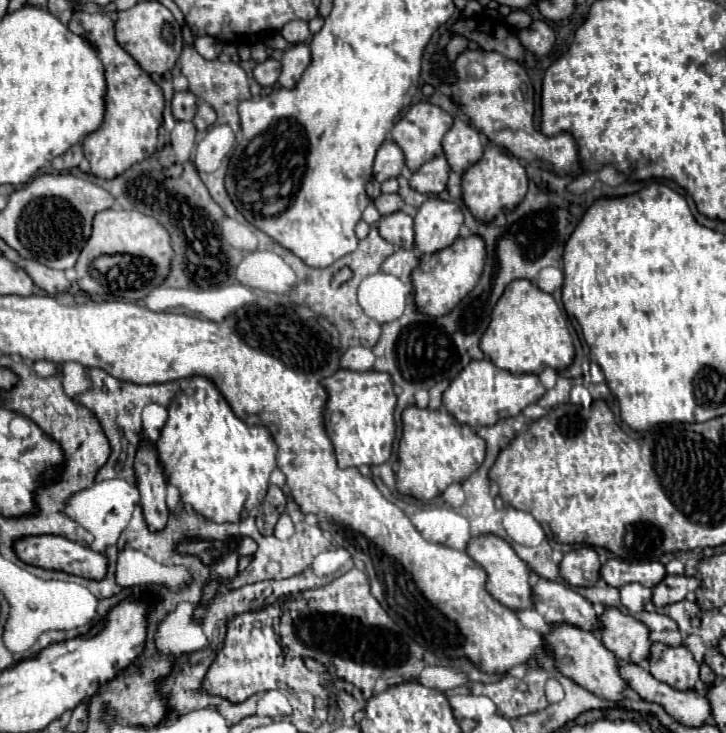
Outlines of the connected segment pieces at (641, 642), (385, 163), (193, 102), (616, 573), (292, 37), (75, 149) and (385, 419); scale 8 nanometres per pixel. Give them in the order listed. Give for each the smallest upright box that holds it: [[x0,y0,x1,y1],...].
[[599,608,649,664],[373,140,405,182],[171,92,197,120],[601,558,667,588],[281,20,311,44],[53,144,83,172],[323,370,397,468]]

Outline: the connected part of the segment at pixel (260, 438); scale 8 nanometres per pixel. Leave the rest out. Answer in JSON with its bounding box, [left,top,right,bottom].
[155,376,277,522]

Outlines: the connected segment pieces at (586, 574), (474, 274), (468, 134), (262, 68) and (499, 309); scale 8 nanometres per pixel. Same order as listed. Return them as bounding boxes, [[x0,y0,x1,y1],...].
[[559,546,599,586],[411,234,487,316],[443,118,483,174],[253,58,281,86],[481,280,574,374]]

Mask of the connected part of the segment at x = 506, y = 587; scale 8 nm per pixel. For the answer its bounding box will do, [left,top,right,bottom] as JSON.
[467,534,531,610]

